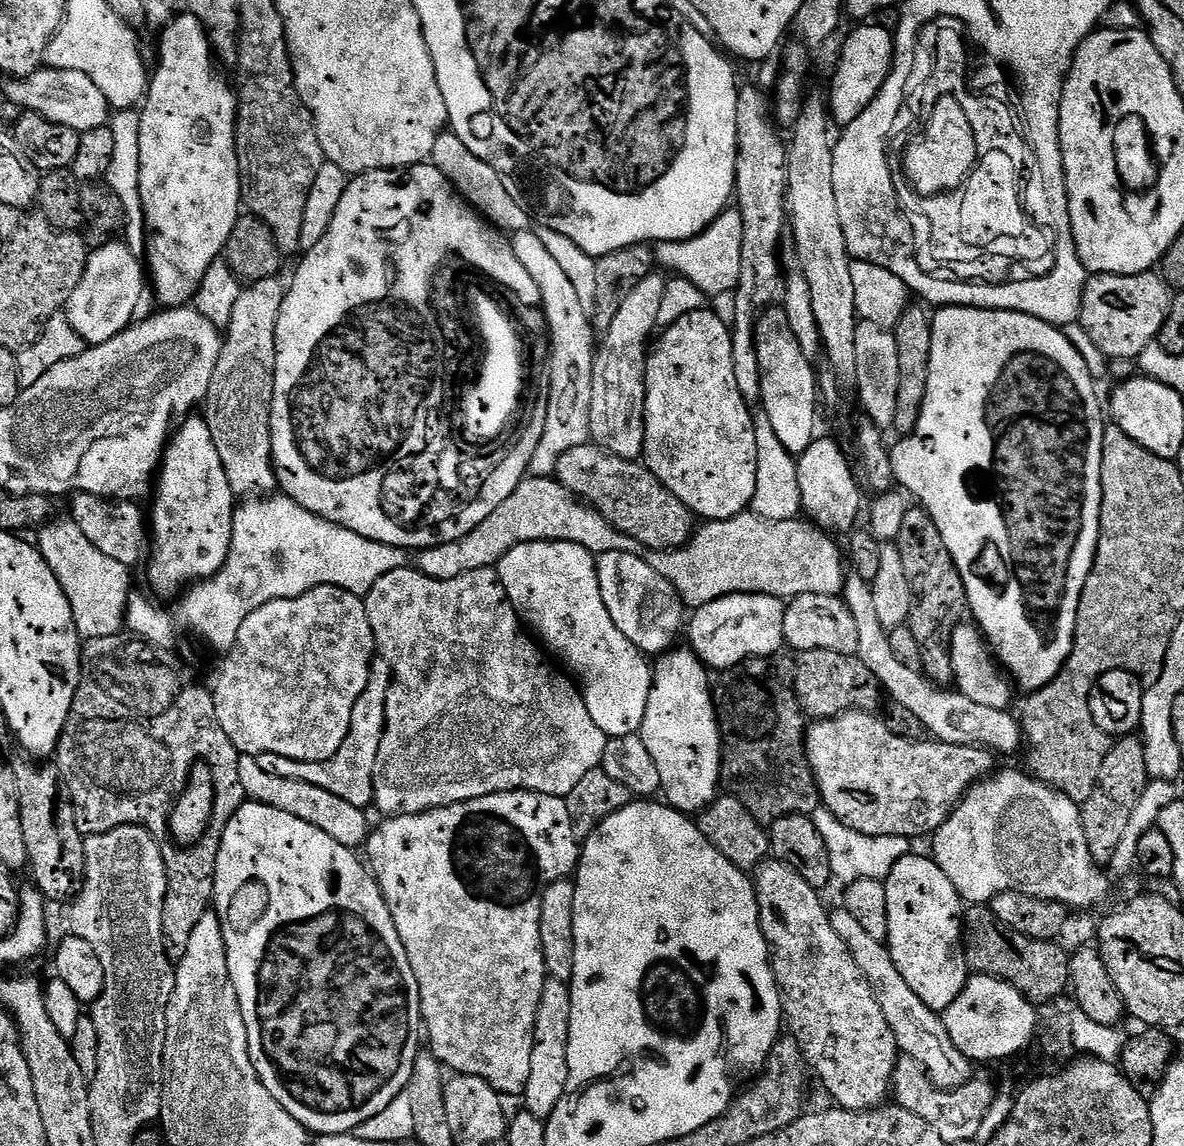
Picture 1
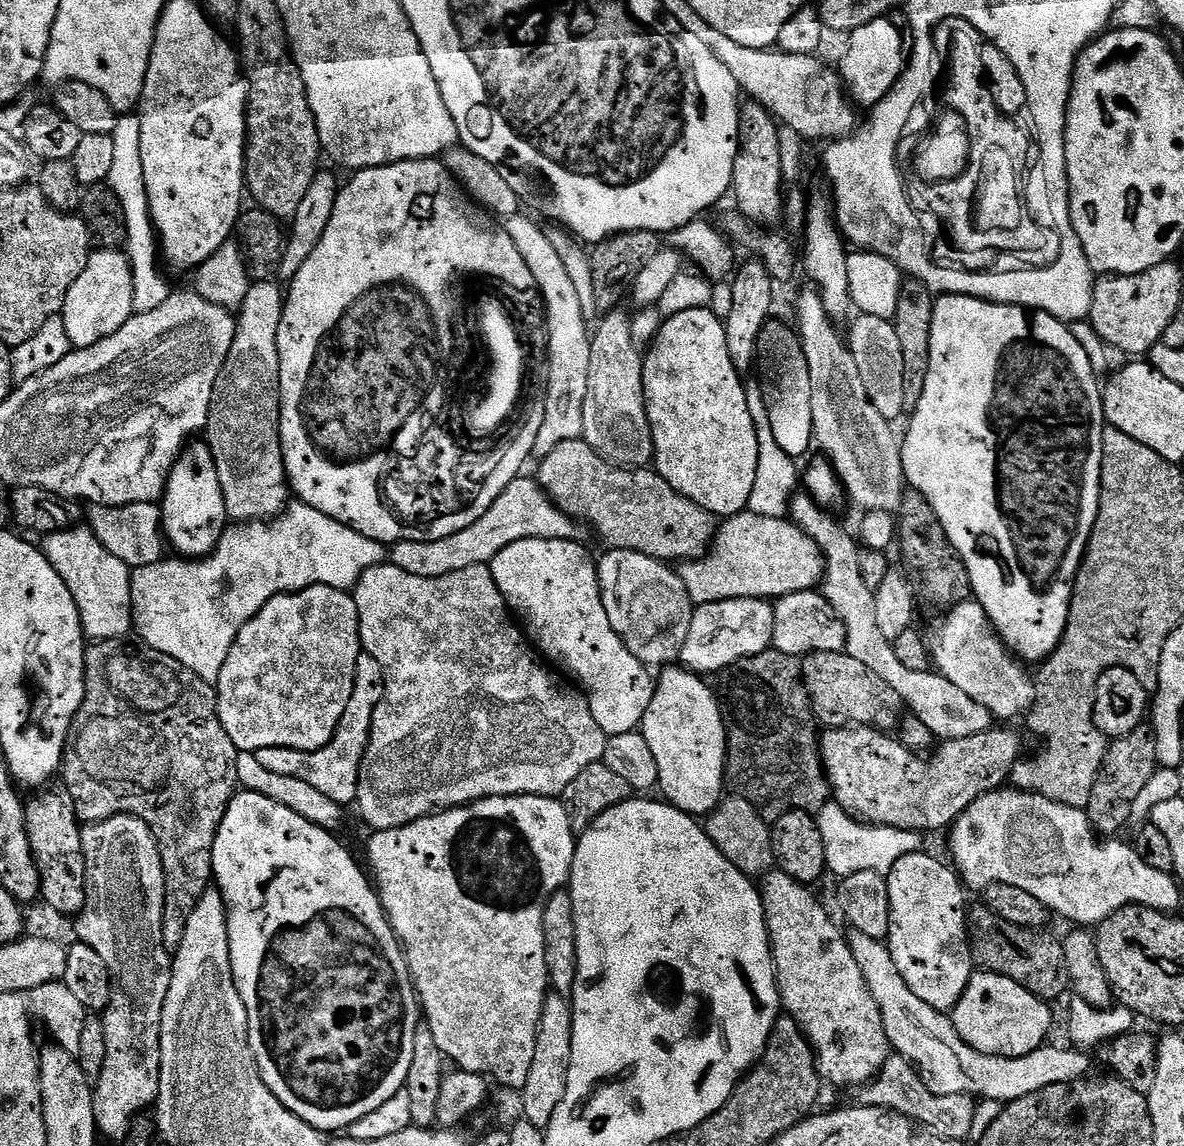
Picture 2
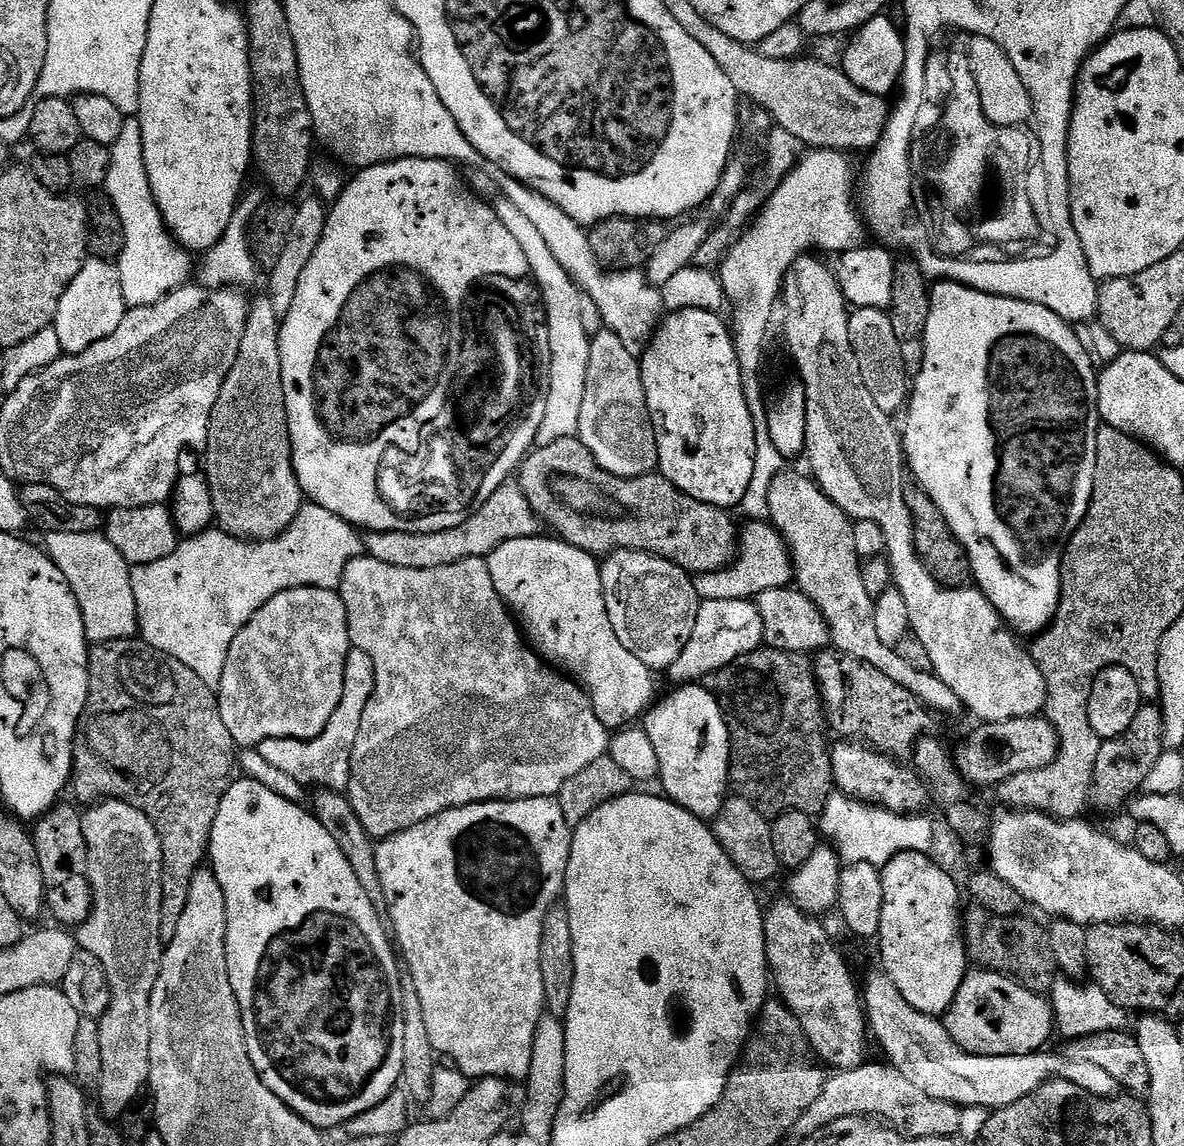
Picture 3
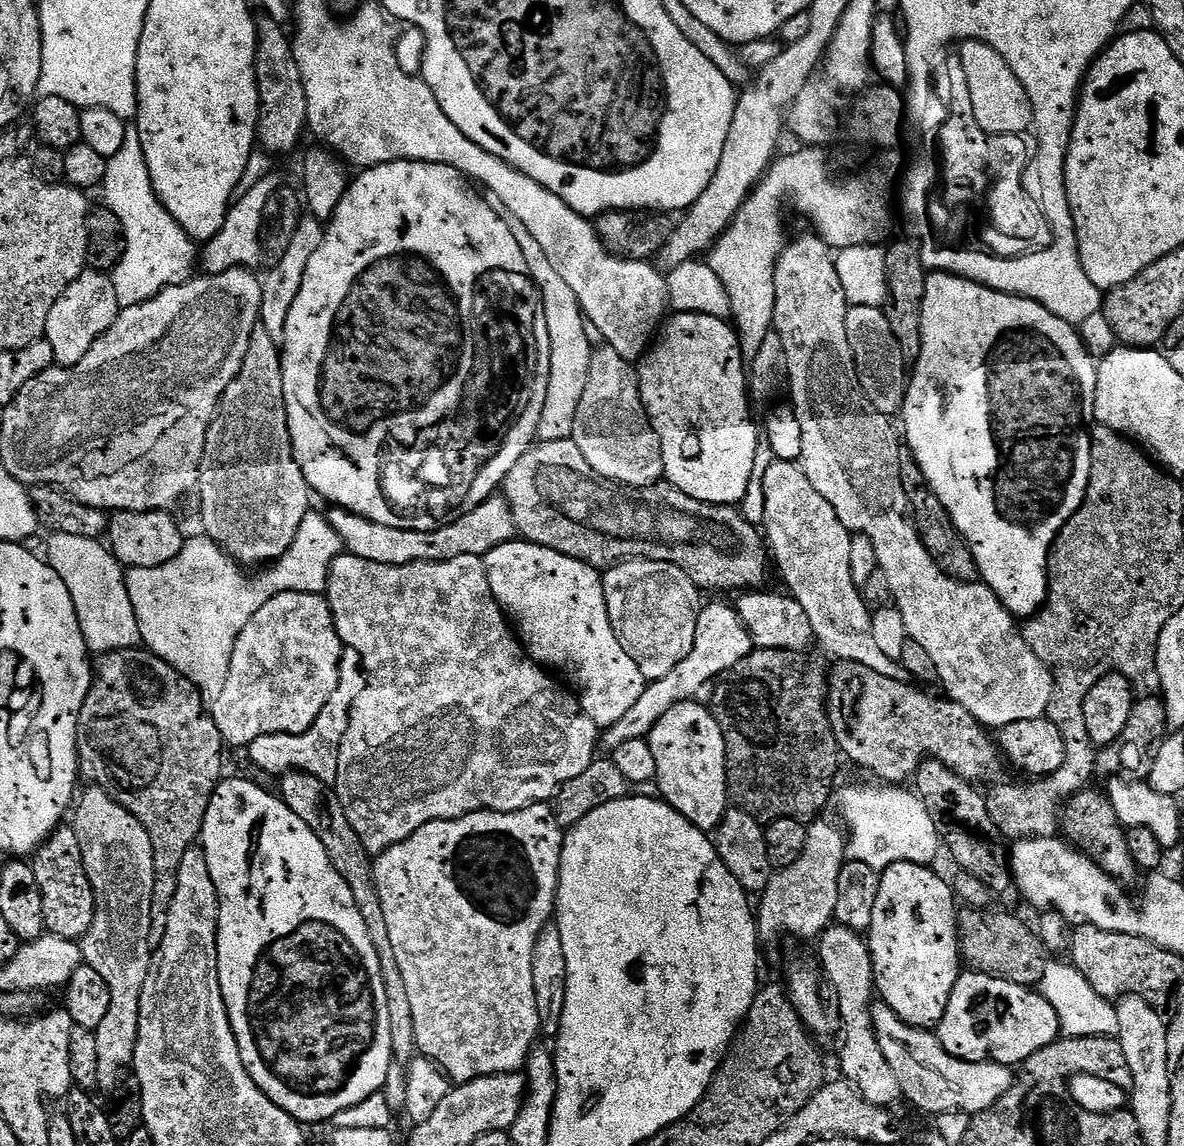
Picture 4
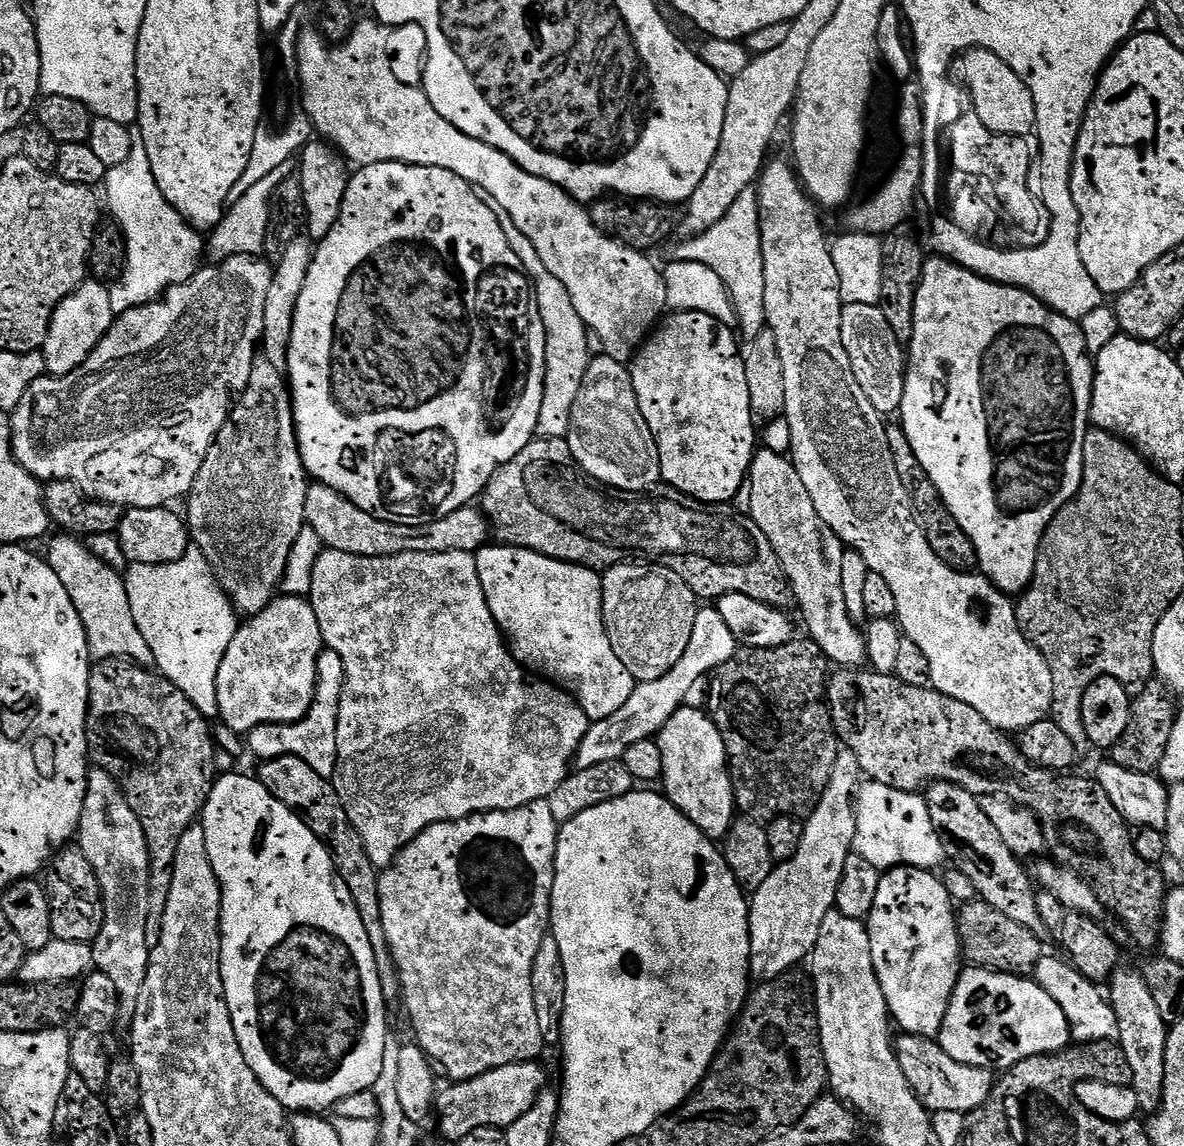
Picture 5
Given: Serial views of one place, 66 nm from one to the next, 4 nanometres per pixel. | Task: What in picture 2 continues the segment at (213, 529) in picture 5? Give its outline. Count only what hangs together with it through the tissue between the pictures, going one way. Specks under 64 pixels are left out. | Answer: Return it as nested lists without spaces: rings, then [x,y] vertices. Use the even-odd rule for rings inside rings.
[[[258,280],[249,283],[248,293],[244,301],[240,303],[238,315],[236,316],[234,346],[230,346],[230,354],[226,358],[226,366],[222,366],[222,374],[218,374],[218,382],[214,382],[214,394],[210,398],[206,443],[208,449],[212,451],[214,466],[218,472],[218,482],[222,486],[222,498],[226,502],[229,521],[232,522],[251,522],[253,520],[267,522],[279,516],[290,503],[290,485],[288,483],[288,475],[284,469],[284,455],[282,454],[282,442],[280,441],[280,355],[278,354],[278,326],[282,322],[282,314],[284,313],[285,293],[279,286],[281,287],[279,283],[272,280]]]

